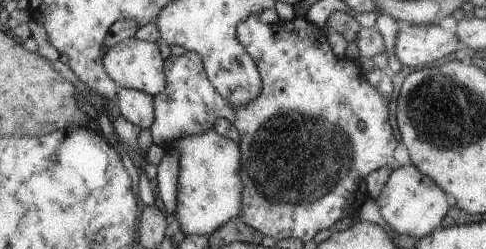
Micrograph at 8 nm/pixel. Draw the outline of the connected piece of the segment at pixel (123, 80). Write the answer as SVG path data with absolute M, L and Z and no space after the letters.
M135 36L124 39L110 47L102 62L107 75L123 88L142 91L155 97L166 84L164 59L159 51L159 42L139 40Z

